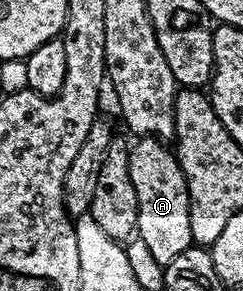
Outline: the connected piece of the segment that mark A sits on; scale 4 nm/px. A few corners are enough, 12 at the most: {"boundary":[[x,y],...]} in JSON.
{"boundary":[[160,138],[129,147],[136,237],[162,267],[194,245],[189,182]]}

